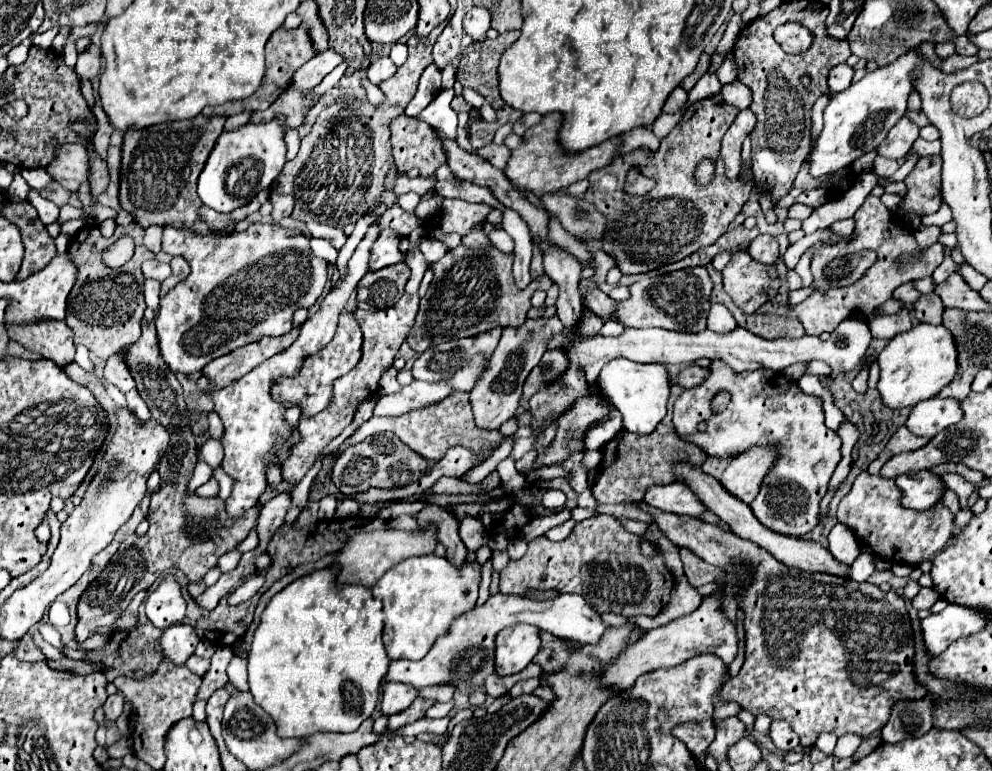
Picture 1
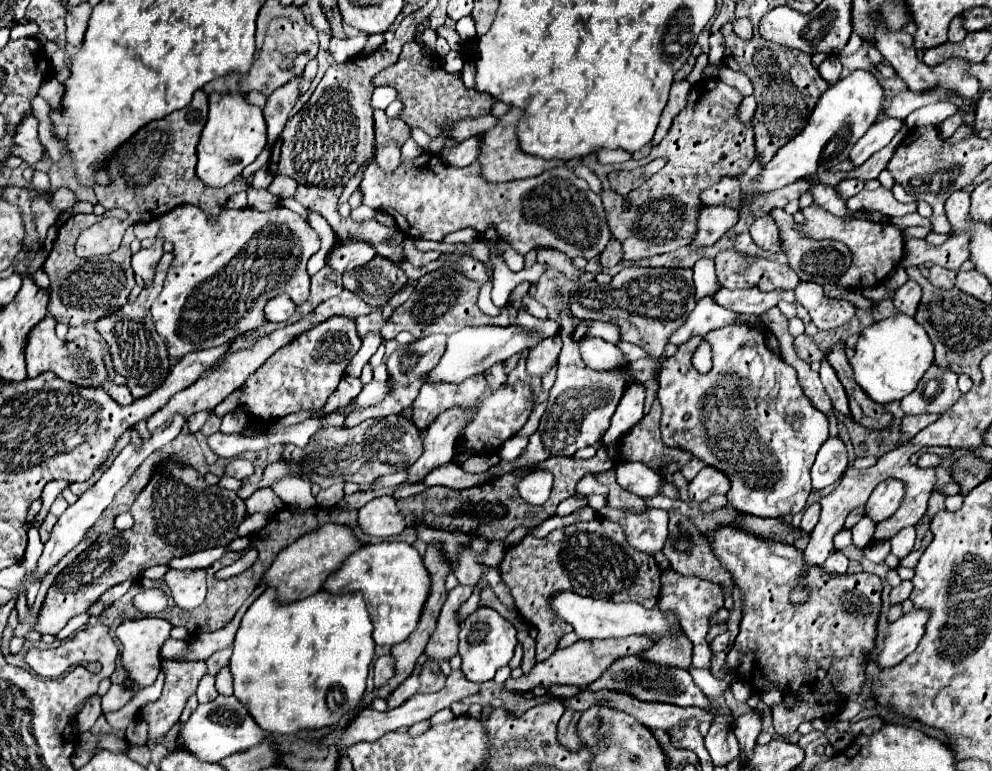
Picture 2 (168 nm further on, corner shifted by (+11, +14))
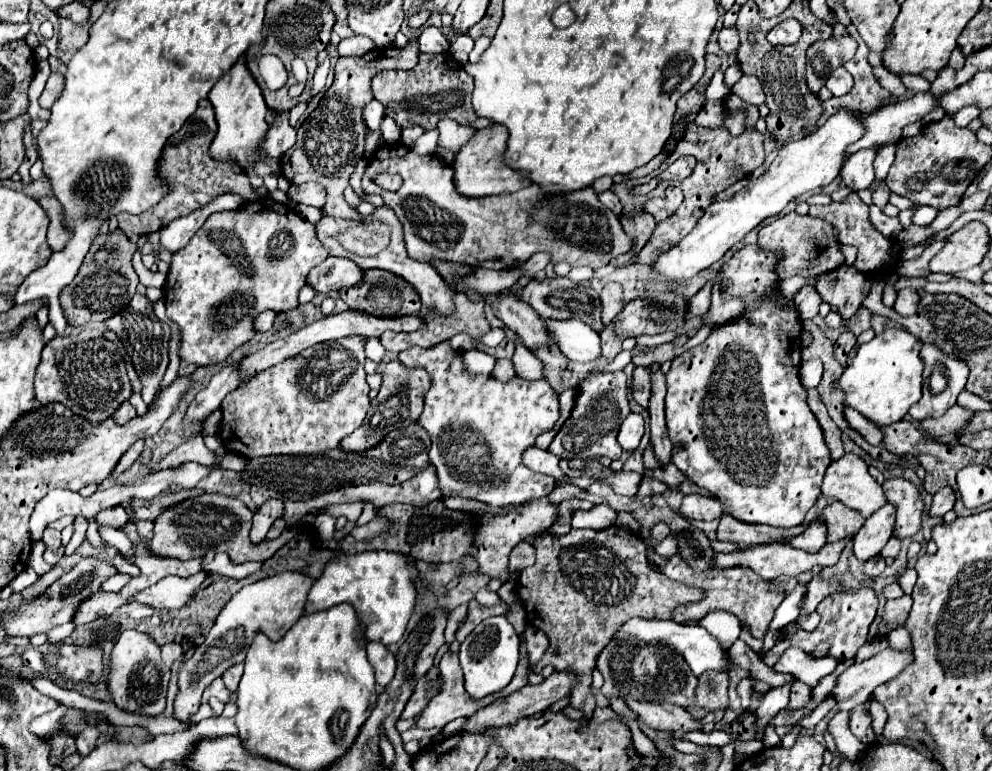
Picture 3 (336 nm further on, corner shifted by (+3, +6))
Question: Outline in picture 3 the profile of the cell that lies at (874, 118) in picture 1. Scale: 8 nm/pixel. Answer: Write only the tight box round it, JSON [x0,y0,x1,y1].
[653,110,863,282]

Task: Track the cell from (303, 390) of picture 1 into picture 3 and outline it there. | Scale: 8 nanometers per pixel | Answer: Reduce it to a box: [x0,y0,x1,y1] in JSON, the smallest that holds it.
[219,336,369,458]

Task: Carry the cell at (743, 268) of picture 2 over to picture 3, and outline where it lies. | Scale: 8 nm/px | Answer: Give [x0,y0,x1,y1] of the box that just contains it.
[793,286,821,320]

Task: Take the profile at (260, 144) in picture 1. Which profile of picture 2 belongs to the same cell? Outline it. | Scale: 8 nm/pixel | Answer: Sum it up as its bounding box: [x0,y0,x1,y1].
[197,94,267,188]

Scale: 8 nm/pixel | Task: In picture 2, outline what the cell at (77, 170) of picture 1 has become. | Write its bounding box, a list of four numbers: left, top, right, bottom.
[13,116,47,164]

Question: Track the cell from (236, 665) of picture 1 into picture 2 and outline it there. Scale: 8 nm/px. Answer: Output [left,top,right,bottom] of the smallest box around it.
[215,668,233,694]

